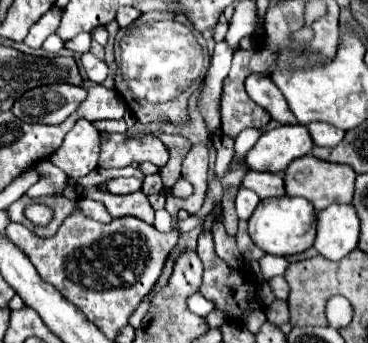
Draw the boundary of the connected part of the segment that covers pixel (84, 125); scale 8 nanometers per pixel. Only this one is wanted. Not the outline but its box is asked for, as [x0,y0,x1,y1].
[49,118,101,178]

